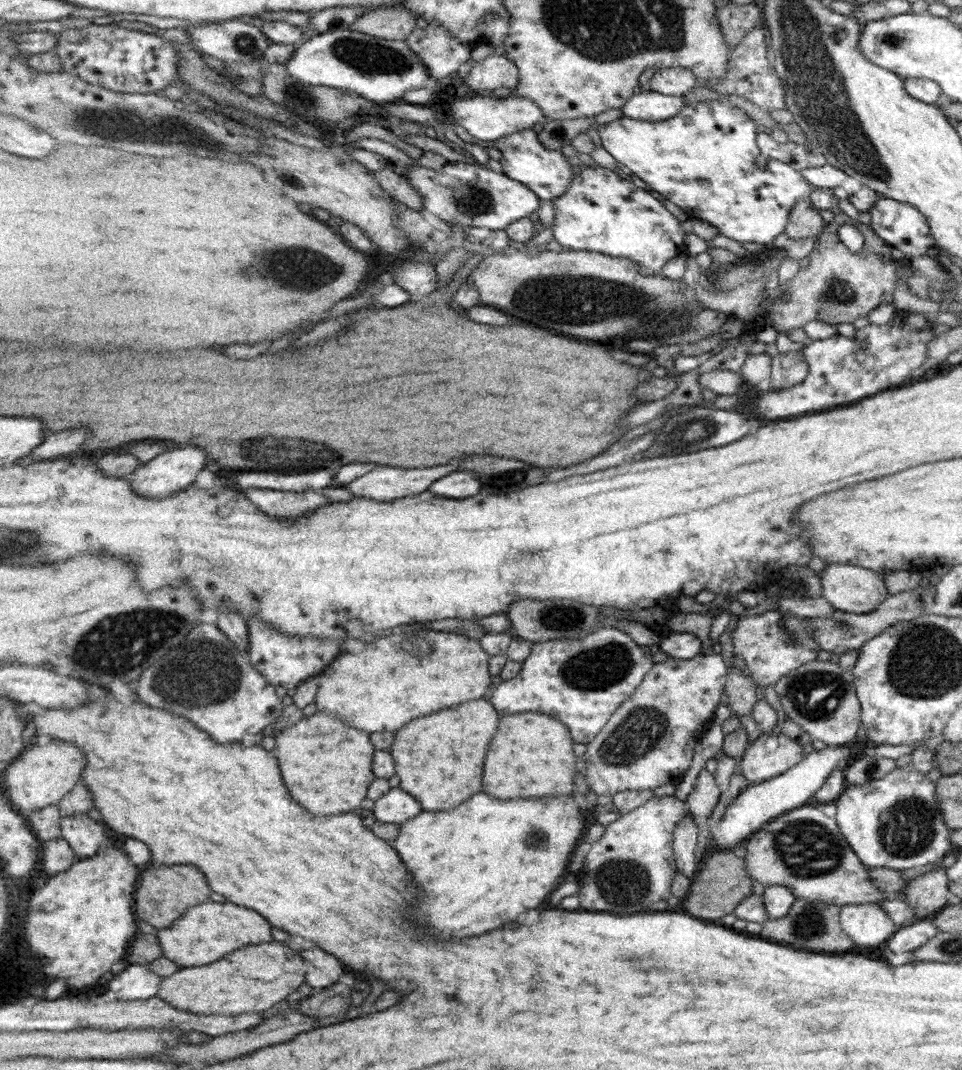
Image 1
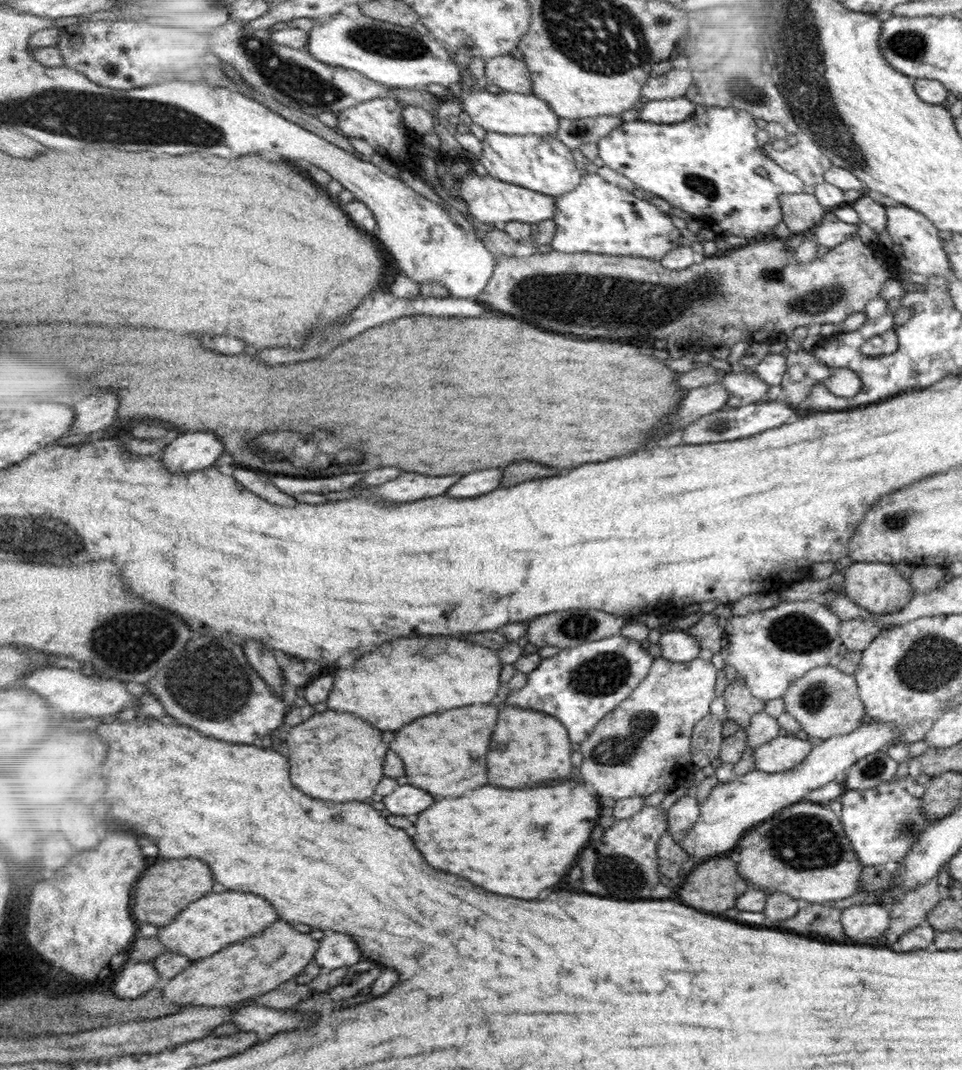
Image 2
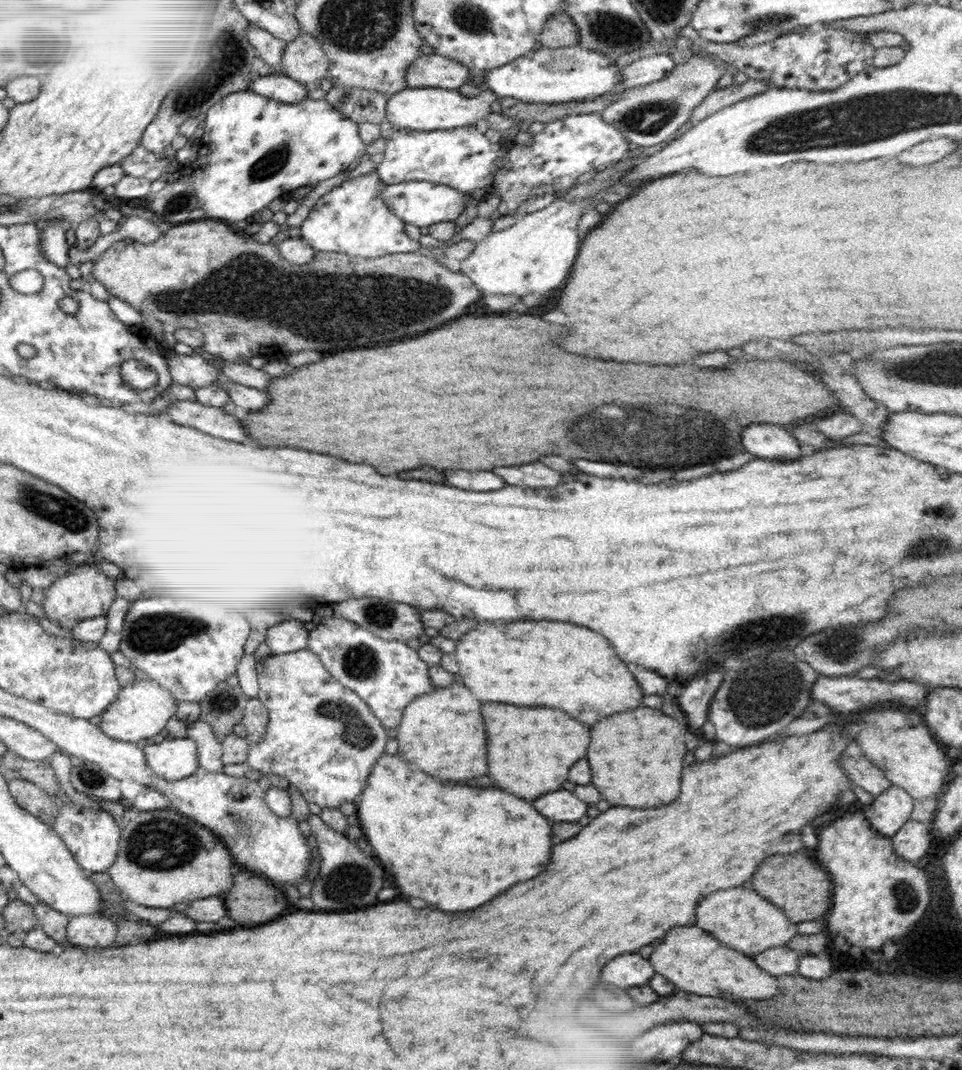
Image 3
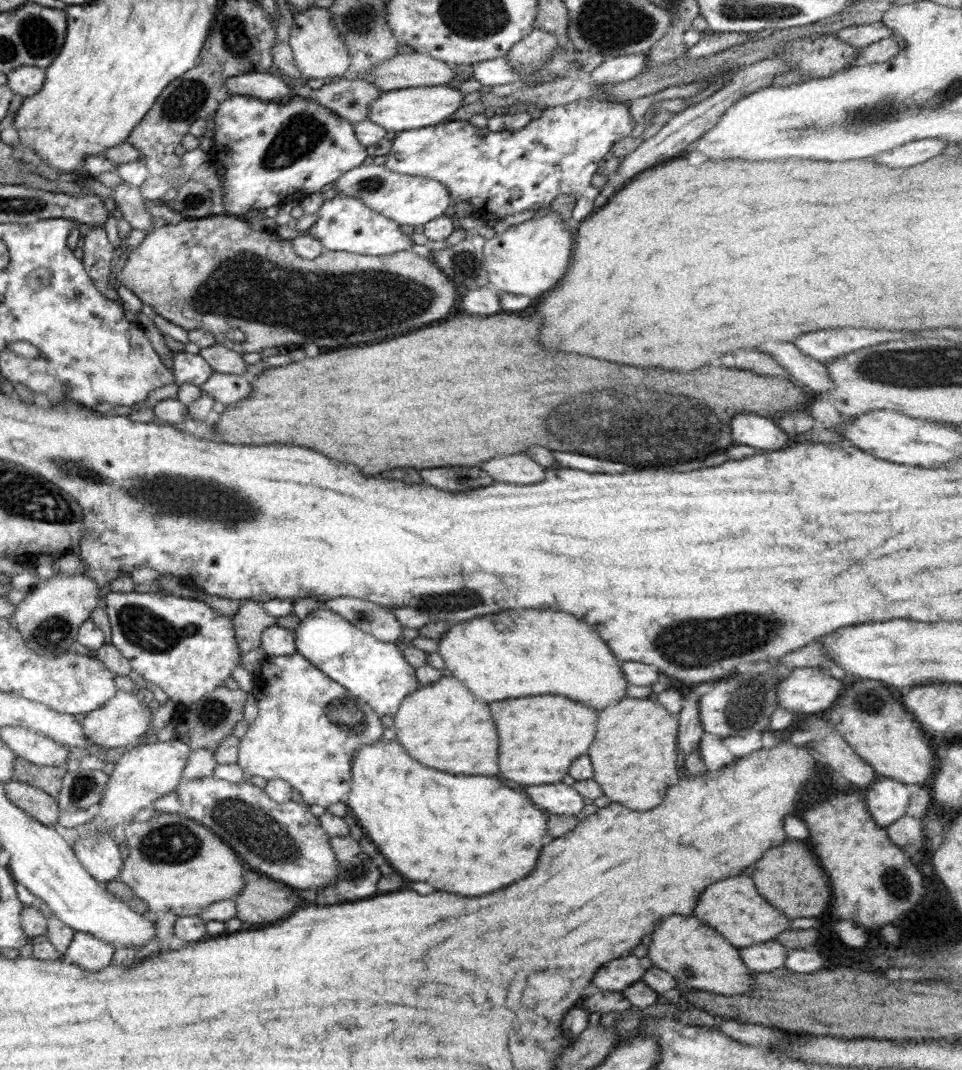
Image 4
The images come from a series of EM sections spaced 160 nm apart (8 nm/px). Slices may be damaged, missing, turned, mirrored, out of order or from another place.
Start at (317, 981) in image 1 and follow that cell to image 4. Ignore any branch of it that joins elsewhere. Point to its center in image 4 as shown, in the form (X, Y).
(619, 974)

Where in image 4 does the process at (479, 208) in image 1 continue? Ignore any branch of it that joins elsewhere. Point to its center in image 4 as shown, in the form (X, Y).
(415, 200)

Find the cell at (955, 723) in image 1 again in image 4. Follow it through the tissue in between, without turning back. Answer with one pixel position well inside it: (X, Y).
(26, 744)

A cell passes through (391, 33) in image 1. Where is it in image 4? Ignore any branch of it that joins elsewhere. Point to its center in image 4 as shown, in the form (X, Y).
(553, 16)

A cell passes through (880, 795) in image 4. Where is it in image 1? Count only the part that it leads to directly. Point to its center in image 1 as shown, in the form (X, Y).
(86, 837)

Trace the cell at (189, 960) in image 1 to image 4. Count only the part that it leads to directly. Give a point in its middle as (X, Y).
(734, 907)

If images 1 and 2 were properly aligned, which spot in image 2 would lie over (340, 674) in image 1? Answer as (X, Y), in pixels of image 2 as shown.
(351, 680)

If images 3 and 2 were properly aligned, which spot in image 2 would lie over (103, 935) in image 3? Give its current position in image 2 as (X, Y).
(855, 933)

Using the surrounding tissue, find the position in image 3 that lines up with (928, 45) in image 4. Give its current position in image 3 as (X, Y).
(929, 47)

